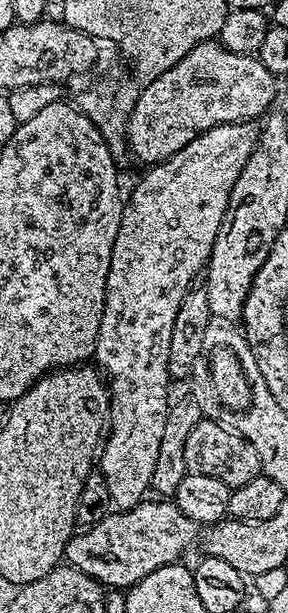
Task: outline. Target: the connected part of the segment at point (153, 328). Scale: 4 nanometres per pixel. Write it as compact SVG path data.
M234 121L231 125L218 125L193 139L193 143L185 143L177 155L169 155L169 159L152 165L146 170L147 174L140 179L132 191L131 197L126 198L123 214L121 215L121 227L117 231L117 239L113 243L113 255L109 263L109 275L107 276L107 290L105 291L105 307L101 315L101 327L95 344L94 364L105 374L105 380L109 386L109 424L105 429L105 440L101 445L101 452L97 457L97 469L102 473L105 483L108 485L110 504L116 510L126 511L138 505L148 496L153 479L153 467L157 462L157 451L160 450L161 435L164 434L166 413L169 406L167 399L167 384L172 380L167 368L169 367L169 338L173 336L173 319L177 319L177 307L181 307L181 299L196 284L195 276L202 274L207 267L207 261L211 258L213 243L217 239L217 231L221 227L221 219L225 219L225 211L229 207L229 195L233 191L233 183L237 183L237 175L241 175L241 167L253 155L253 151L259 145L260 126L255 121Z

